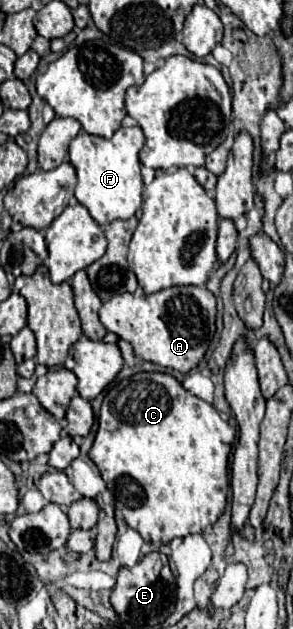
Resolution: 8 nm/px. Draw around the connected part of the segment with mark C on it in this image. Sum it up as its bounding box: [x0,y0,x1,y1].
[89,373,237,545]

